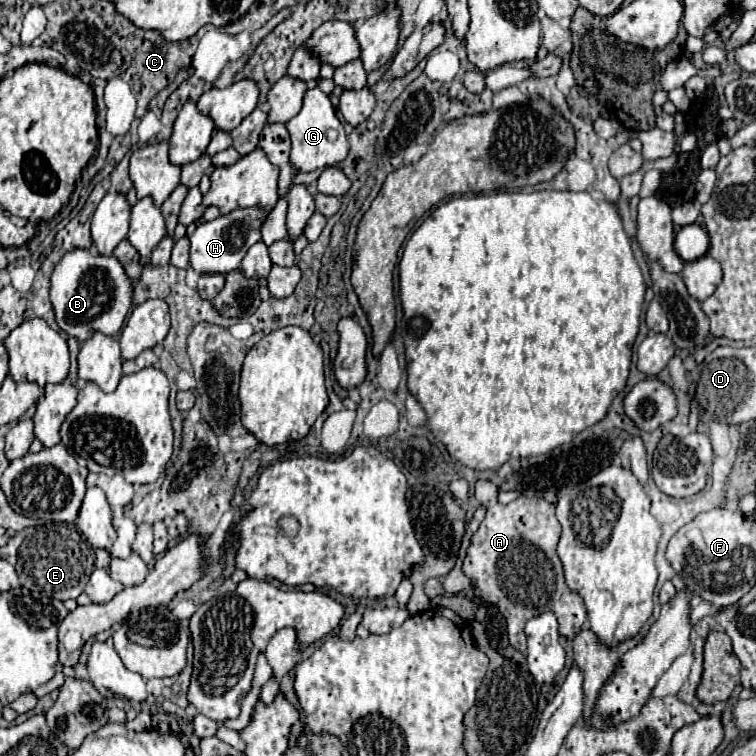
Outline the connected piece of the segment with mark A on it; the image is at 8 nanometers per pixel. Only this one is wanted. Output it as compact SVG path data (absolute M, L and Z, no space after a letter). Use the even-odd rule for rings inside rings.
M477 481L475 495L487 511L463 561L463 573L471 579L475 595L483 603L501 611L507 621L509 643L521 653L525 653L523 627L527 619L543 615L543 611L555 613L559 619L559 633L573 641L581 631L587 613L583 599L563 581L563 567L557 557L561 525L555 517L555 507L547 503L540 492L532 496L522 495L507 505L499 505L497 487L491 481Z

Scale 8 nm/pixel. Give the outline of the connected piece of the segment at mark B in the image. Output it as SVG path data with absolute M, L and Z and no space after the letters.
M75 249L63 255L51 275L51 303L55 321L61 331L75 337L79 343L91 339L95 331L117 335L131 307L131 279L125 275L115 257L103 257L89 249Z

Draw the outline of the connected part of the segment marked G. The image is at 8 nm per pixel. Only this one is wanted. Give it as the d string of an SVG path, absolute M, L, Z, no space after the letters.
M307 89L303 109L285 125L291 135L291 167L301 173L339 165L349 155L349 143L341 121L335 115L331 99L321 89Z

